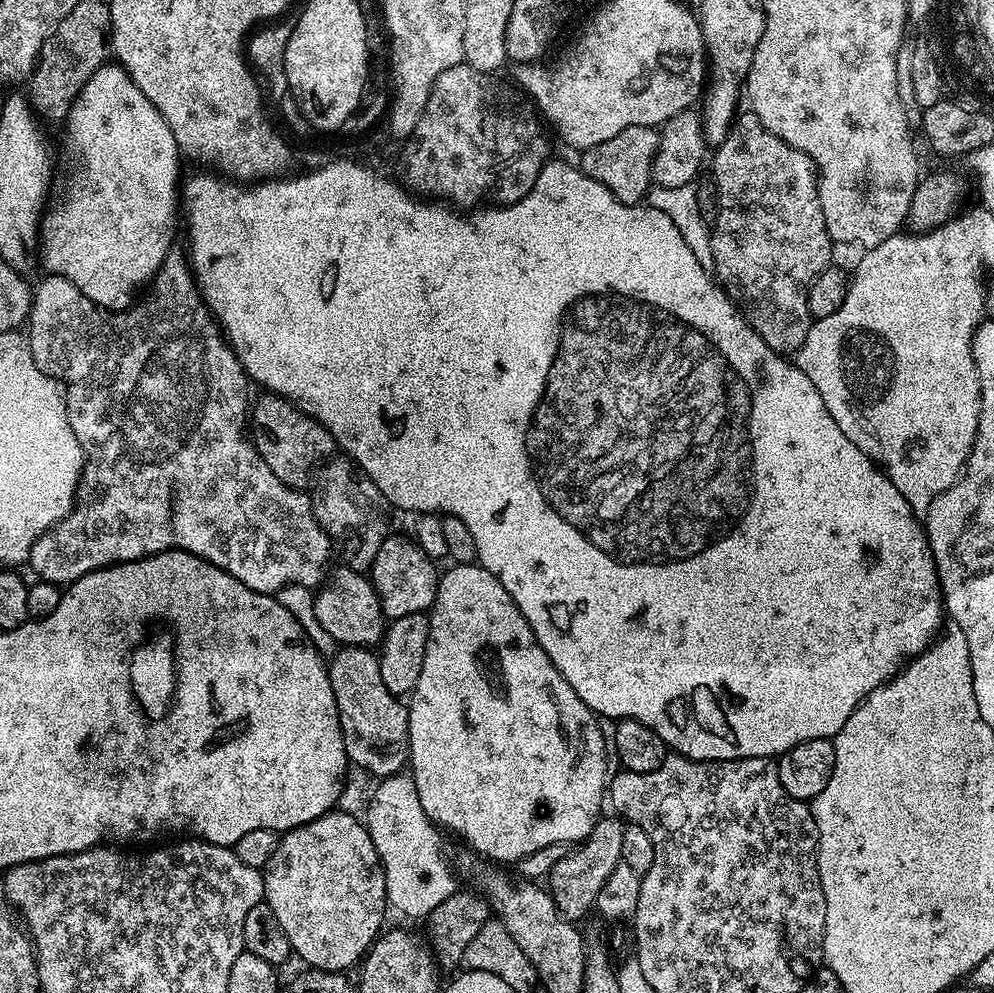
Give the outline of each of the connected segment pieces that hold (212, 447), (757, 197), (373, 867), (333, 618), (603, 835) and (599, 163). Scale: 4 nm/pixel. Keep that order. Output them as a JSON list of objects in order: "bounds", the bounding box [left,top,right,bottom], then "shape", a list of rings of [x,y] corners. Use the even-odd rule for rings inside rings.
[{"bounds":[26,251,334,594],"shape":[[[169,251],[164,265],[156,272],[151,287],[147,289],[148,297],[145,300],[137,299],[135,303],[123,310],[99,308],[90,298],[86,298],[86,294],[82,294],[82,290],[78,290],[78,286],[74,286],[74,282],[70,282],[64,276],[48,274],[43,277],[45,280],[40,285],[38,283],[35,285],[32,294],[32,311],[29,312],[26,321],[26,335],[32,357],[42,371],[66,382],[68,421],[81,444],[90,449],[91,467],[93,464],[101,472],[100,480],[104,483],[104,489],[101,490],[97,500],[88,500],[85,504],[77,503],[65,520],[59,520],[55,528],[38,537],[36,545],[28,553],[27,563],[32,564],[37,577],[46,578],[50,584],[67,586],[73,580],[82,578],[99,568],[109,568],[111,564],[125,564],[131,560],[140,560],[143,556],[155,556],[158,552],[179,550],[189,552],[191,556],[200,556],[203,560],[209,560],[226,574],[238,578],[242,586],[255,592],[276,594],[285,584],[305,584],[307,588],[315,589],[325,579],[324,571],[328,568],[328,559],[332,556],[334,541],[313,516],[311,499],[301,489],[291,488],[281,482],[274,474],[274,470],[266,466],[255,443],[246,435],[246,417],[250,412],[250,399],[248,400],[250,381],[244,372],[244,367],[233,352],[230,350],[220,352],[222,340],[220,326],[208,311],[204,297],[196,287],[196,277],[192,275],[185,253],[176,251]],[[76,328],[124,328],[125,334],[132,336],[133,342],[144,352],[104,352],[101,356],[76,356]],[[124,444],[128,444],[128,448],[176,448],[176,456],[172,456],[172,460],[156,460],[156,464],[148,464],[148,468],[144,468],[144,464],[132,464],[128,456],[120,456],[120,448],[124,448]]]},{"bounds":[710,110,834,354],"shape":[[[744,110],[744,113],[741,111],[735,117],[734,123],[728,131],[728,136],[721,144],[715,145],[713,152],[716,153],[713,156],[711,153],[710,156],[710,168],[712,164],[710,176],[711,179],[716,181],[716,199],[720,202],[718,218],[710,228],[712,234],[712,268],[714,269],[715,279],[720,287],[727,292],[732,303],[739,308],[750,327],[756,331],[758,338],[762,338],[762,342],[766,342],[766,346],[770,346],[770,350],[781,354],[795,354],[802,346],[802,342],[806,342],[806,334],[814,320],[808,312],[808,288],[819,278],[820,273],[829,267],[831,260],[828,259],[832,256],[832,248],[834,249],[834,241],[829,238],[828,232],[824,229],[818,173],[812,159],[806,153],[786,142],[782,142],[782,138],[770,134],[770,130],[766,130],[766,126],[760,124],[760,119],[751,110]]]},{"bounds":[264,811,390,974],"shape":[[[330,811],[280,836],[264,872],[264,900],[274,910],[282,930],[286,930],[293,953],[300,955],[309,969],[344,974],[347,968],[355,969],[376,943],[385,927],[384,911],[389,911],[390,905],[383,866],[370,834],[359,819],[340,811]]]},{"bounds":[314,566,386,646],"shape":[[[341,566],[336,572],[336,577],[330,580],[327,581],[328,588],[321,587],[314,596],[314,614],[318,614],[322,630],[328,631],[330,638],[334,638],[340,646],[376,646],[376,643],[379,645],[386,617],[380,610],[380,599],[371,579],[347,566]]]},{"bounds":[546,815,626,922],"shape":[[[615,815],[607,816],[596,821],[594,830],[588,835],[587,840],[565,851],[564,857],[552,867],[552,871],[546,877],[552,900],[556,907],[564,913],[564,917],[570,921],[580,922],[588,911],[592,912],[596,908],[596,899],[606,885],[607,876],[612,874],[614,868],[621,862],[622,834],[626,824],[623,819]]]},{"bounds":[578,126,660,204],"shape":[[[626,126],[622,134],[614,134],[614,138],[587,149],[578,164],[587,176],[605,184],[618,202],[640,204],[647,197],[648,189],[653,187],[652,163],[659,145],[660,134],[656,128]]]}]

